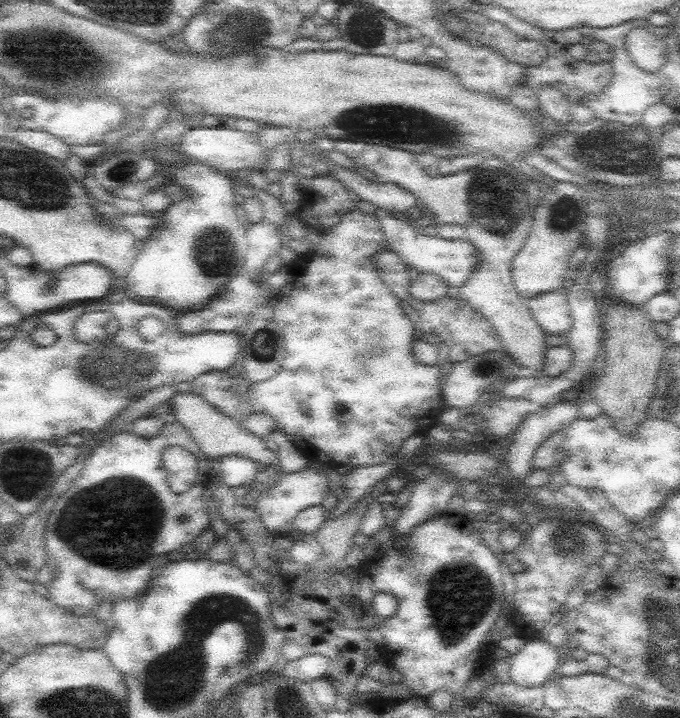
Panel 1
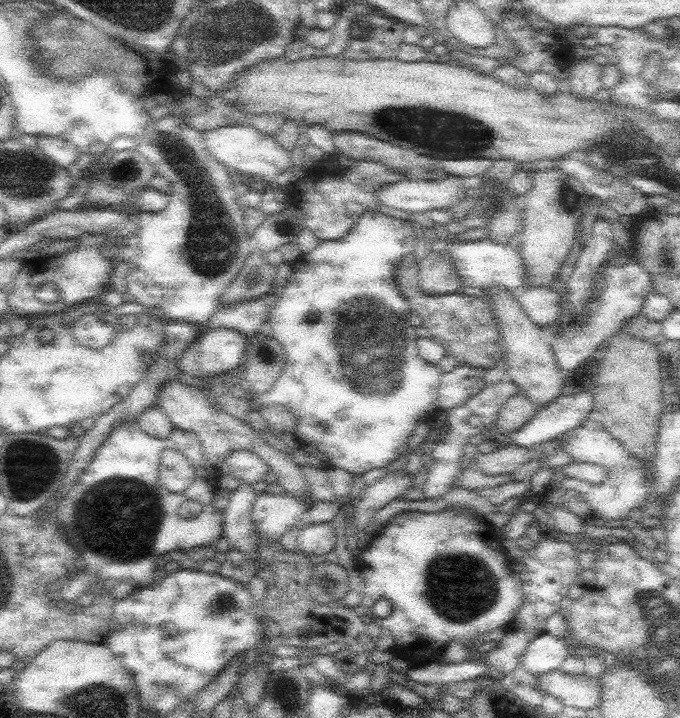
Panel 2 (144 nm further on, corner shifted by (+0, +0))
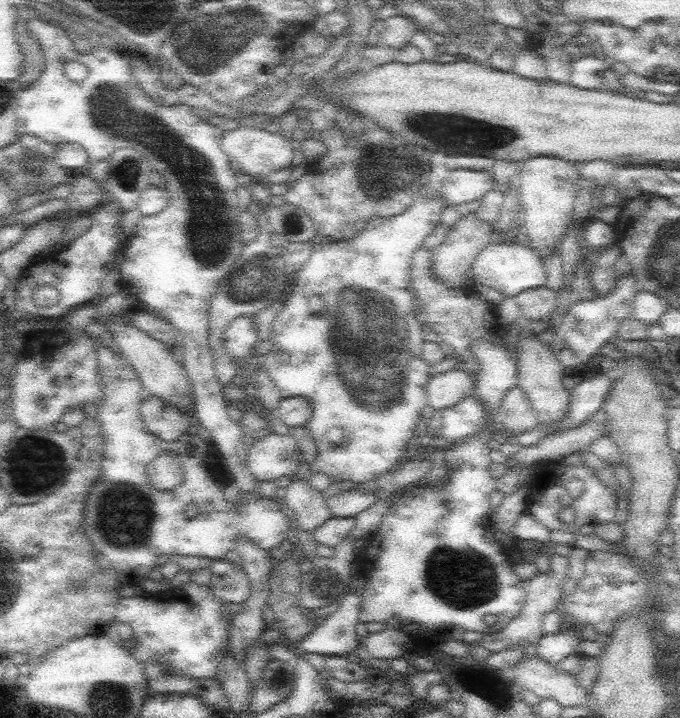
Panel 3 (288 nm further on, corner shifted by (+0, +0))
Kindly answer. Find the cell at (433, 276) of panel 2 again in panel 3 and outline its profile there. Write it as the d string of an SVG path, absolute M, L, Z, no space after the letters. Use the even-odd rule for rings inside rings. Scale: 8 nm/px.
M475 214L463 216L451 228L451 232L445 236L445 240L437 248L433 248L429 272L443 286L449 286L449 288L471 288L473 280L469 276L469 266L471 266L473 258L491 242L491 236L493 236L493 228L489 224L485 224L483 220L479 220Z

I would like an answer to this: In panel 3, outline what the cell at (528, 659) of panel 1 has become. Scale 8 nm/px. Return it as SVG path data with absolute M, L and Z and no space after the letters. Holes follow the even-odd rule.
M565 628L557 634L543 634L541 640L535 644L535 656L545 660L547 664L559 664L563 658L579 652L577 644L581 636L575 628Z

